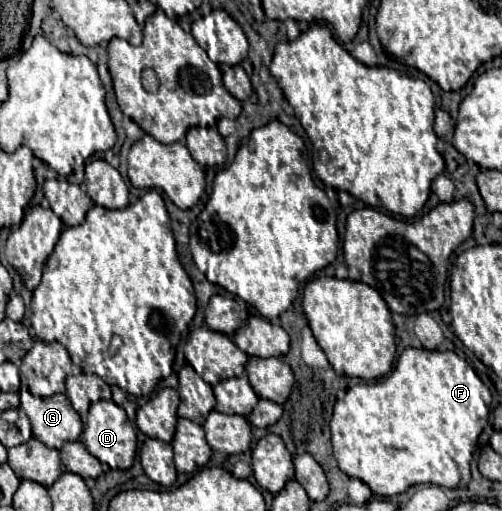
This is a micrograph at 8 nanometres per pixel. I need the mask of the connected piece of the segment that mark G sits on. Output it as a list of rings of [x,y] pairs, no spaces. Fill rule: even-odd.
[[[22,389],[20,409],[24,409],[30,419],[32,435],[46,447],[62,449],[66,441],[78,441],[82,435],[82,421],[68,397],[62,393],[52,397],[36,397],[28,389]]]

